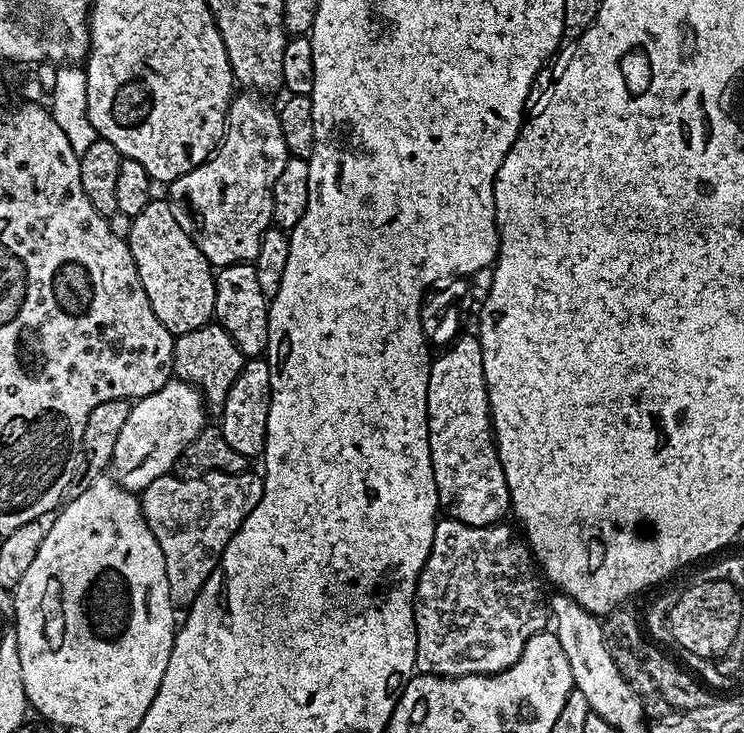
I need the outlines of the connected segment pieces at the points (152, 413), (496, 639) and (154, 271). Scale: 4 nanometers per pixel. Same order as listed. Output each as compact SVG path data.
M179 378L169 380L165 388L154 394L139 397L132 404L130 414L126 418L126 426L122 426L122 434L118 434L118 442L114 442L110 472L116 483L123 486L129 494L139 494L159 476L169 475L176 467L178 454L182 454L184 447L205 427L204 412L206 413L206 408L200 393L191 384L186 384Z
M451 518L441 519L439 523L437 523L436 529L434 530L434 546L432 547L432 549L430 550L430 554L426 558L422 574L419 576L419 578L416 579L416 594L414 597L414 603L412 605L412 613L414 614L414 622L416 623L416 667L421 673L427 674L429 677L432 678L439 678L442 676L459 676L461 678L487 678L491 676L492 673L506 670L510 666L512 666L514 662L518 662L518 658L522 658L522 650L526 650L528 648L528 643L532 641L532 636L534 634L538 634L539 632L545 631L545 629L549 627L549 605L546 603L546 593L544 594L543 590L540 589L540 584L542 585L542 580L541 577L538 575L538 565L527 543L525 543L525 541L521 539L519 535L517 535L518 537L516 537L515 534L512 533L506 525L507 523L501 522L499 524L491 524L490 526L486 526L485 528L475 528L474 526L466 526L462 522L458 522L457 520L453 520Z
M153 198L146 206L146 210L142 210L142 214L131 217L129 224L132 225L129 226L128 232L126 231L128 249L134 258L138 278L146 290L146 298L150 298L150 306L158 322L162 322L162 326L166 326L166 330L172 333L173 337L186 334L190 330L198 330L204 324L209 323L216 311L214 269L208 259L198 250L196 243L186 234L186 230L178 226L178 218L174 218L167 199Z

